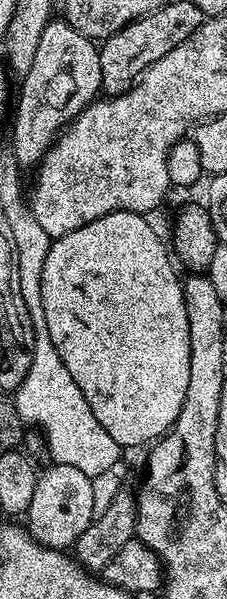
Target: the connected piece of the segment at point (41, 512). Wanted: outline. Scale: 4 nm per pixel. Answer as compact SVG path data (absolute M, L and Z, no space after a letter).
M54 462L48 465L47 469L39 472L37 486L33 490L33 502L29 502L29 510L25 513L25 527L44 548L67 550L75 545L77 538L96 518L97 513L93 510L93 482L90 476L73 466Z

